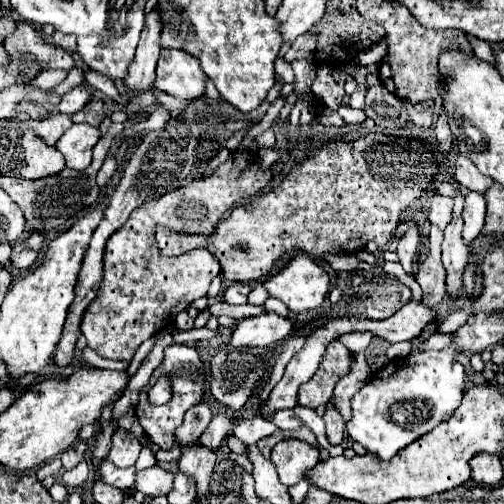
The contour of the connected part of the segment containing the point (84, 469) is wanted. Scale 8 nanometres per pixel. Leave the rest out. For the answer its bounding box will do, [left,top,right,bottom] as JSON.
[62,460,89,489]

